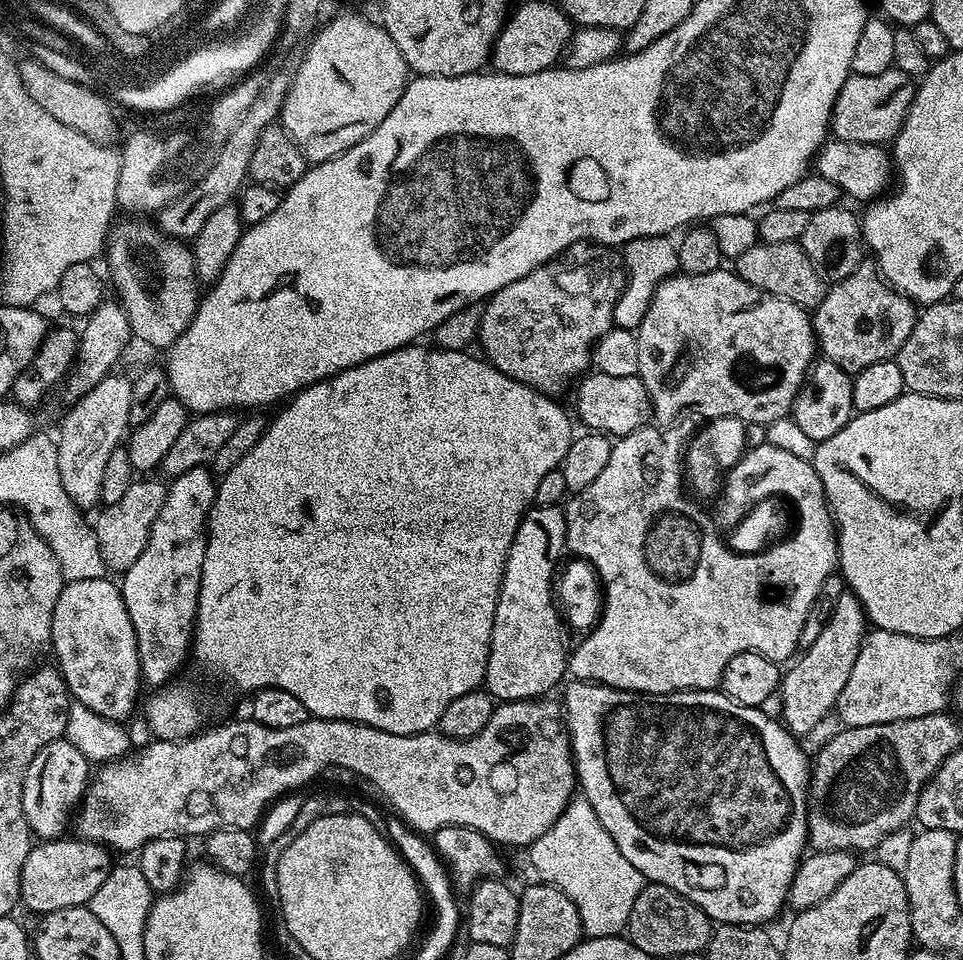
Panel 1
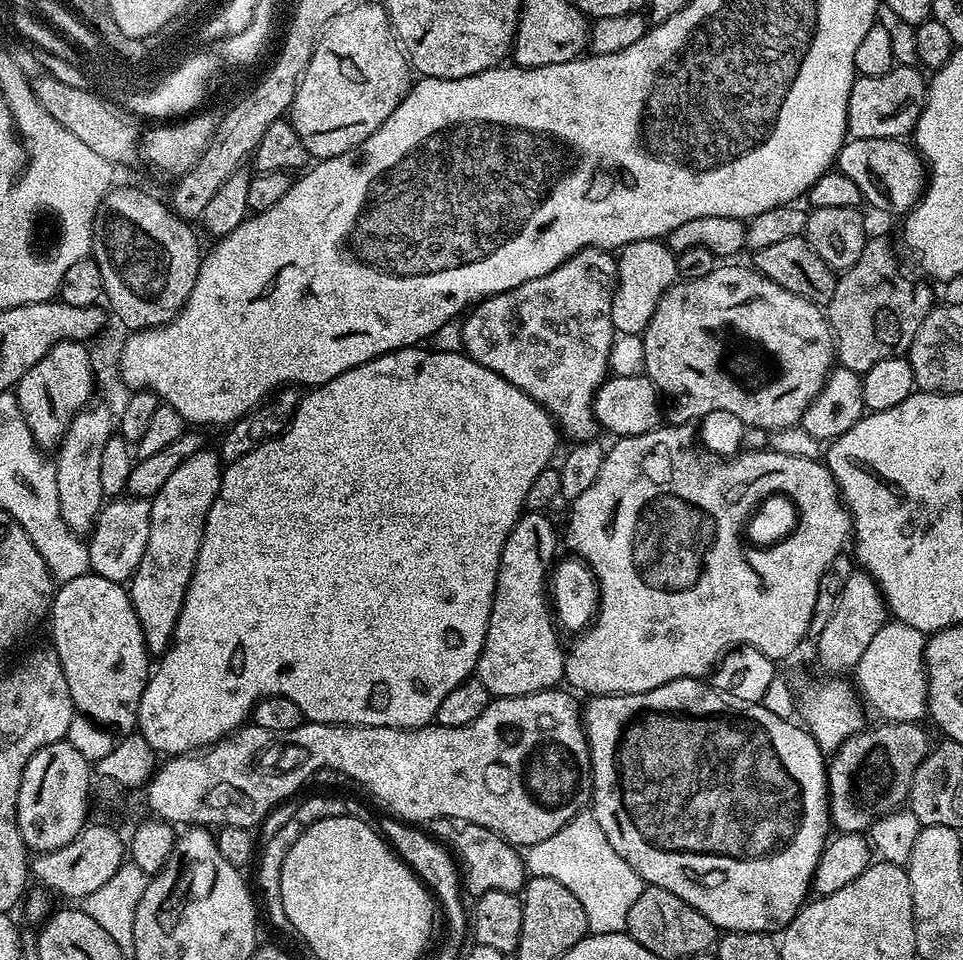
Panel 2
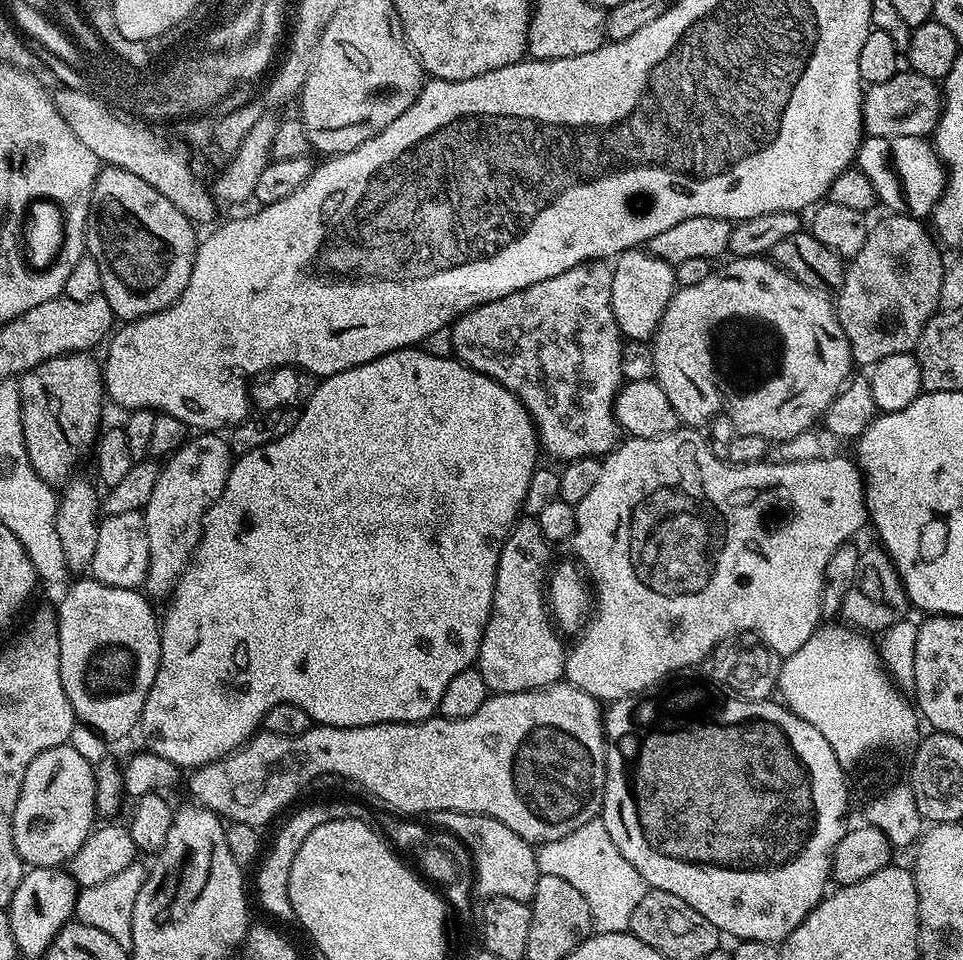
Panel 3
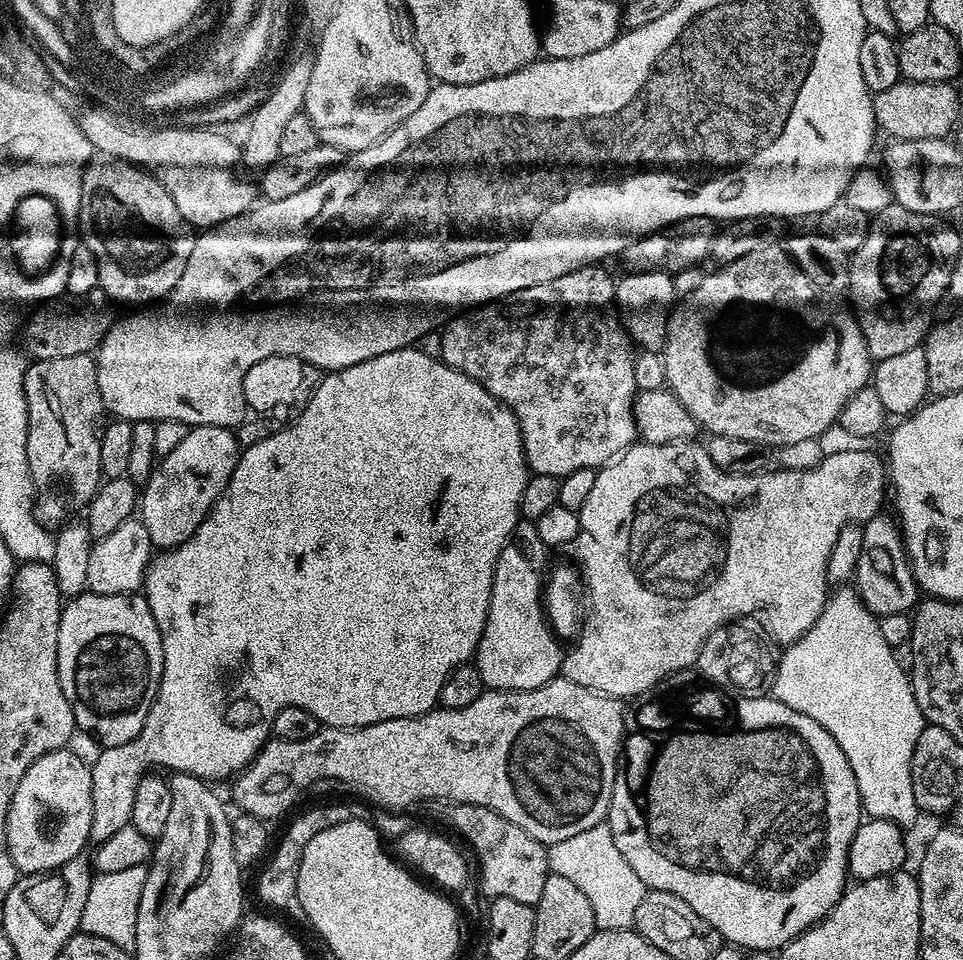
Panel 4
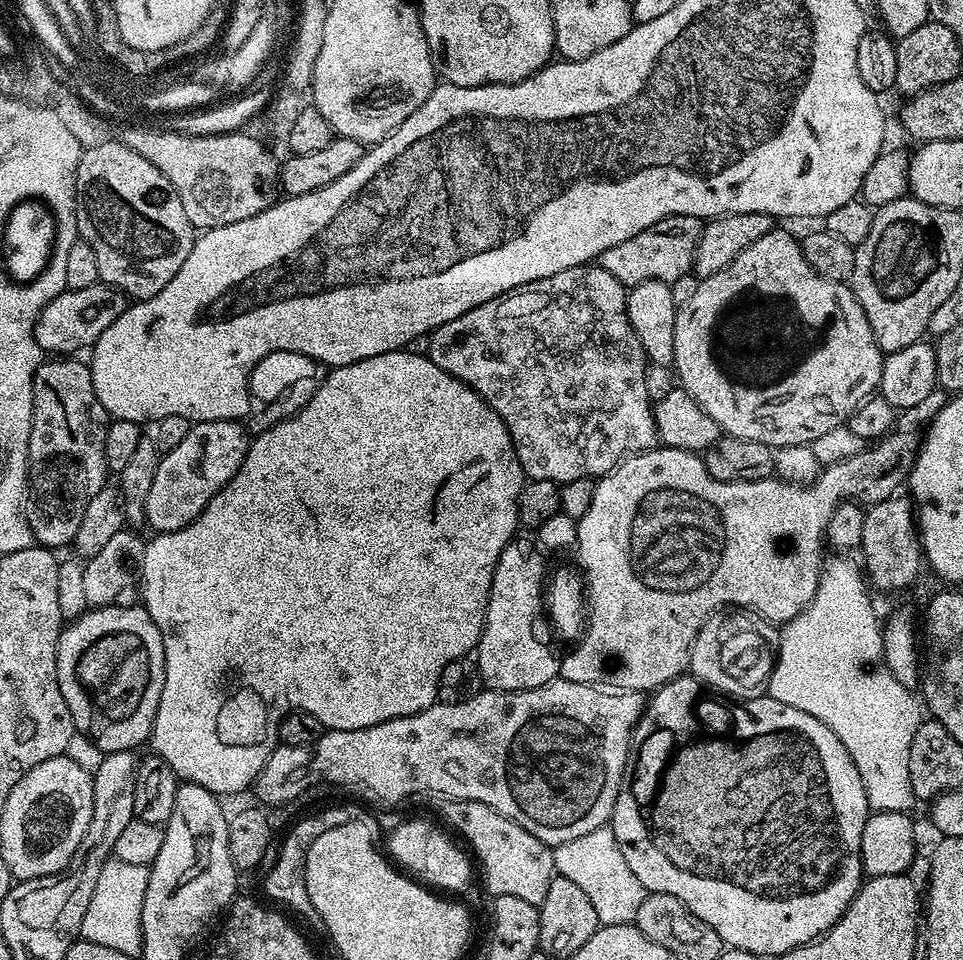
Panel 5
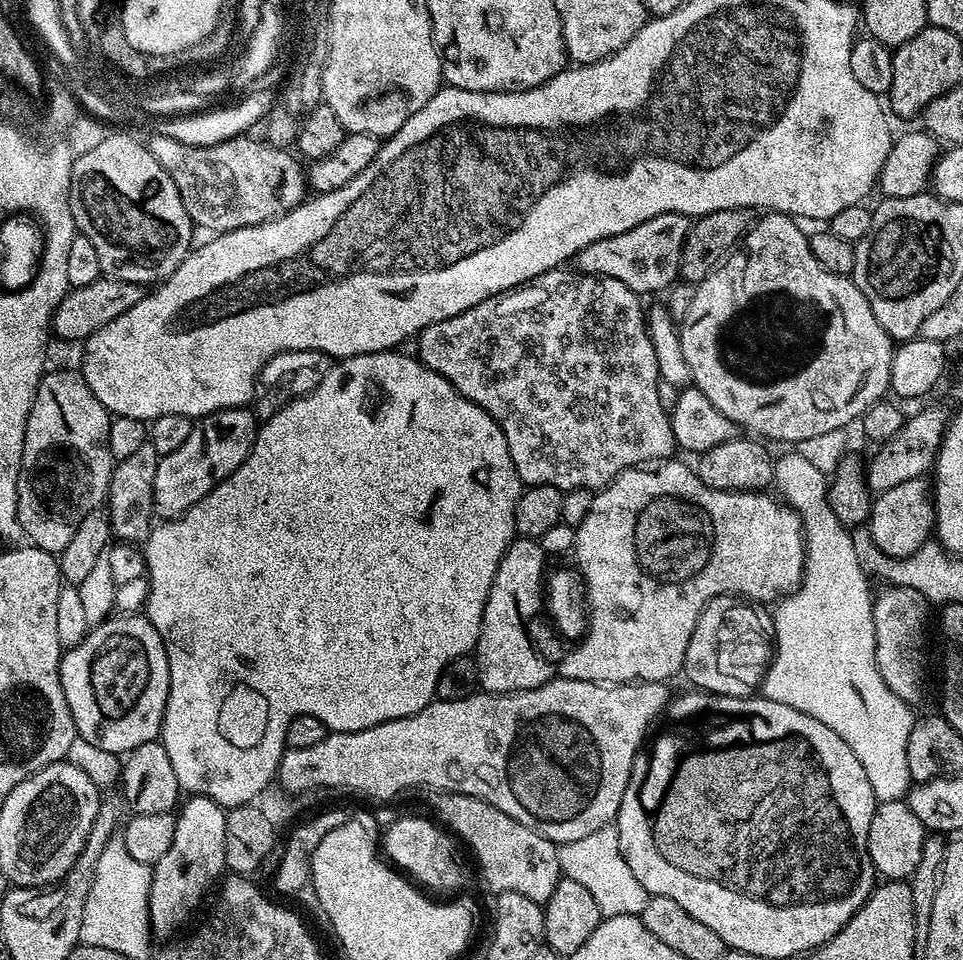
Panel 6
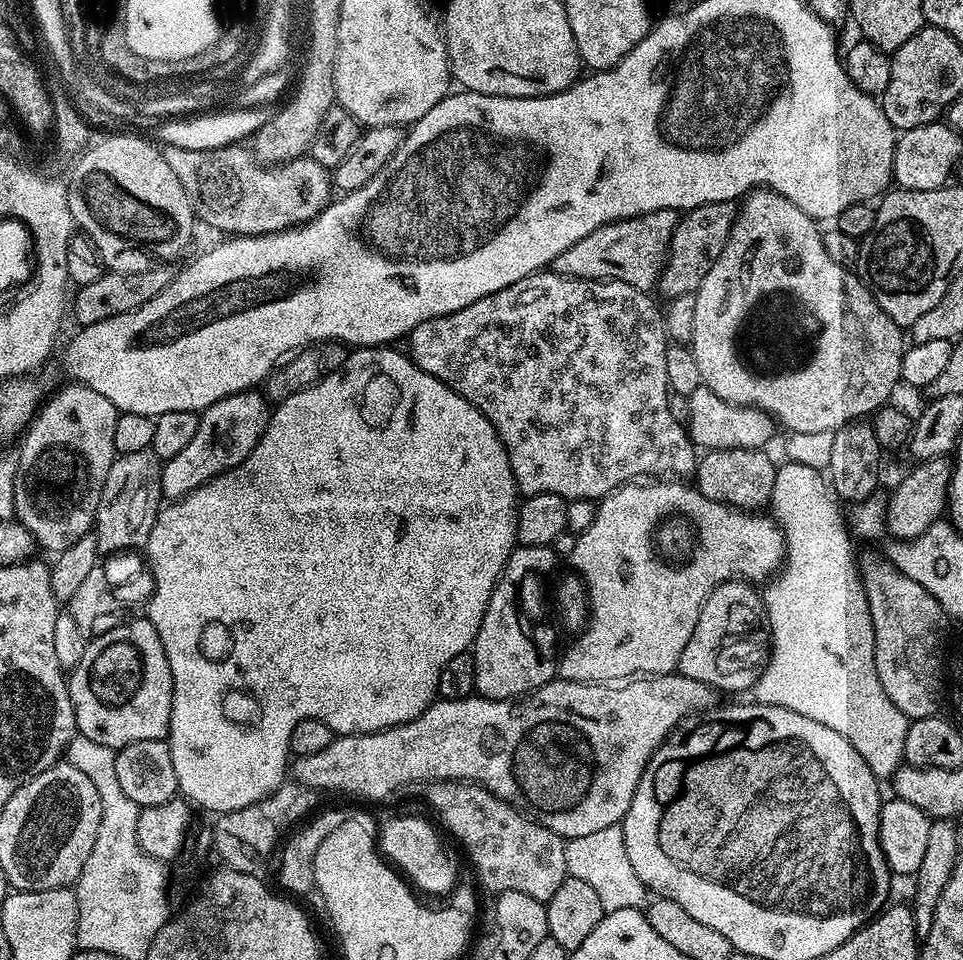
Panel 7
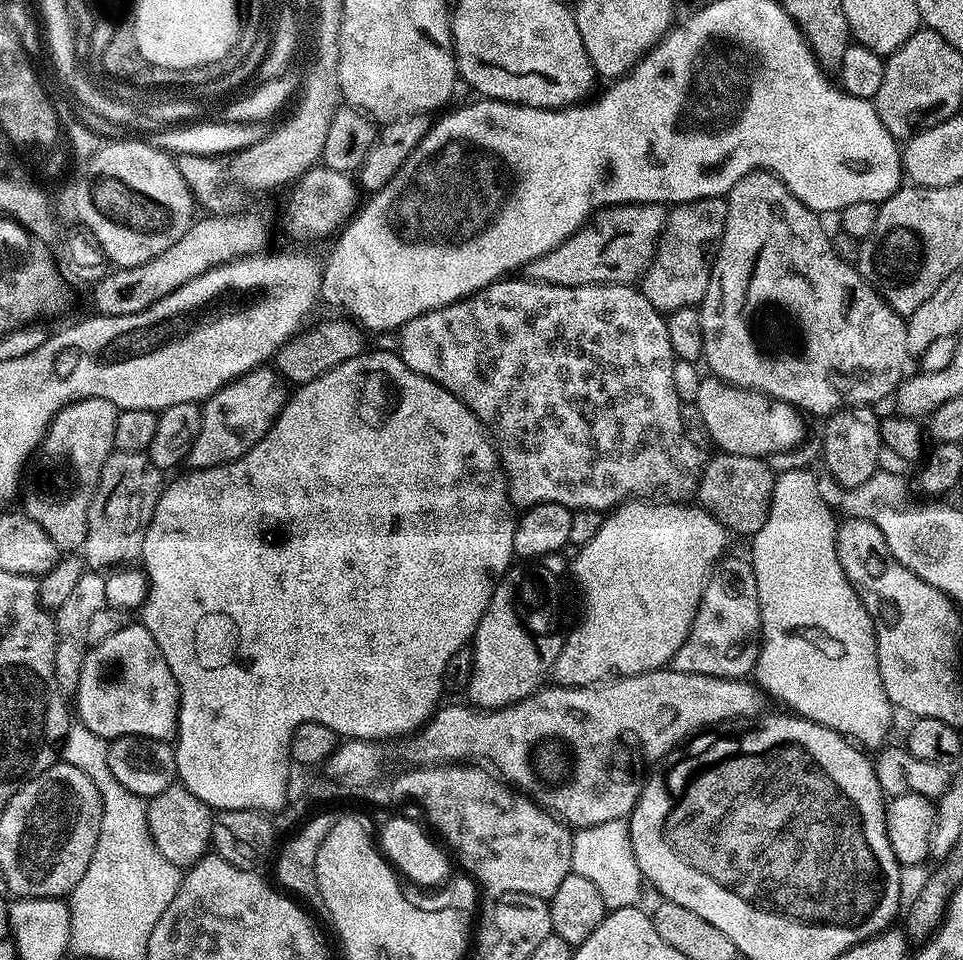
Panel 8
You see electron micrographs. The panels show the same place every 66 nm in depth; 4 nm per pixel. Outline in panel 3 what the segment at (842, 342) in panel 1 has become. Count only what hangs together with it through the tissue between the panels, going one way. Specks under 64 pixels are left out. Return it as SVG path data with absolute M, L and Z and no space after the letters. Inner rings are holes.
M895 214L885 215L885 220L880 220L877 224L873 223L868 229L868 237L862 246L862 250L858 250L858 254L851 257L850 263L844 269L844 281L840 287L840 291L835 293L834 307L836 309L836 317L842 326L842 330L846 334L846 338L850 342L850 350L852 351L852 359L857 365L865 364L871 366L882 362L882 358L890 358L890 354L902 354L903 352L912 352L915 349L918 338L922 334L922 330L926 326L929 318L936 315L940 308L940 291L942 290L942 278L944 277L944 269L946 260L936 253L937 245L928 241L928 236L924 233L924 228L919 219L915 216L898 216Z

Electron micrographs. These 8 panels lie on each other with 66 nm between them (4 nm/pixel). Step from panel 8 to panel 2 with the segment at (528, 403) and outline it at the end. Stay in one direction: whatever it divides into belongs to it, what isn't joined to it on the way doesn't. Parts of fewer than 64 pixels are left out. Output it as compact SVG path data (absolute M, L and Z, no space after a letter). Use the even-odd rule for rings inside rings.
M583 248L562 262L562 266L550 270L550 274L522 282L522 286L514 286L514 290L481 299L463 317L464 325L460 328L464 355L486 366L486 370L494 370L494 374L506 378L506 382L518 386L518 390L534 398L534 402L538 402L550 413L557 429L563 435L565 432L572 442L596 440L598 436L592 403L596 391L610 375L610 350L612 341L618 335L610 318L610 306L616 293L616 262L617 257L611 251Z

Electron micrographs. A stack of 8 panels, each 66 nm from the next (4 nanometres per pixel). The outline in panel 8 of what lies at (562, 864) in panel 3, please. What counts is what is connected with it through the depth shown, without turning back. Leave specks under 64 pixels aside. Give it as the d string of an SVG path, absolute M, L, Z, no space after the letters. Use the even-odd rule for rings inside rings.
M627 819L611 820L598 826L579 829L572 838L572 872L594 882L598 894L602 894L605 909L639 905L642 877L634 858Z

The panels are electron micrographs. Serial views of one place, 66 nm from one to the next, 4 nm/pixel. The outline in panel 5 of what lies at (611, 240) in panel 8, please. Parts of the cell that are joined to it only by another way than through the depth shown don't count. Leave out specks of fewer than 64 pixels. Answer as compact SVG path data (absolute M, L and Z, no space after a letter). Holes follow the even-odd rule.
M674 214L670 218L662 218L654 222L654 226L646 226L642 234L634 234L634 238L618 242L618 246L610 246L610 250L599 256L598 263L626 286L651 280L670 286L678 278L693 271L698 242L702 238L704 226L705 221L701 217L690 214Z

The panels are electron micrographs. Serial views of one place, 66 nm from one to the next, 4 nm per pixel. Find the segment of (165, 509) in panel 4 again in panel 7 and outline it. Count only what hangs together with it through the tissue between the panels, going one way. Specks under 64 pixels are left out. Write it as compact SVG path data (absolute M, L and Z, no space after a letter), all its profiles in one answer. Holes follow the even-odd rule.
M259 391L230 394L199 413L200 425L194 442L189 442L174 458L163 461L160 490L165 501L181 500L198 486L210 482L218 474L238 466L254 450L268 425L270 404Z

